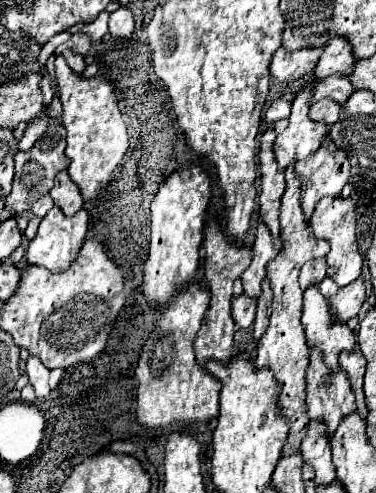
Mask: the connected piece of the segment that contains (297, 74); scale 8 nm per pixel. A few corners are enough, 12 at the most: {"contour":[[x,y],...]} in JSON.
{"contour":[[322,49],[272,55],[270,75],[280,83],[308,79]]}

